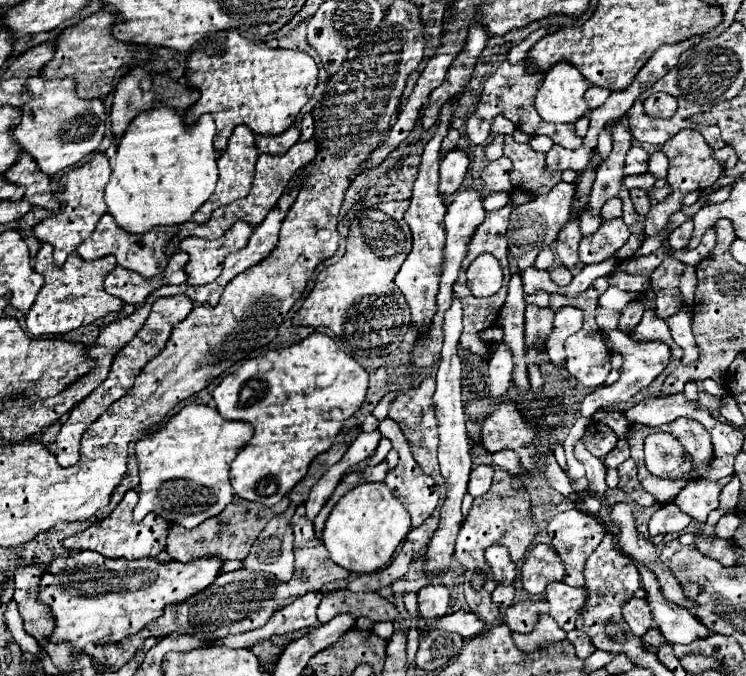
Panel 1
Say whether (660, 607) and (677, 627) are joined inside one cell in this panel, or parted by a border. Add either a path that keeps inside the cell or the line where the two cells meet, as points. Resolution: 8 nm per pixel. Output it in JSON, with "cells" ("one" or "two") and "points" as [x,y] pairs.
{"cells":"one","points":[[667,621]]}

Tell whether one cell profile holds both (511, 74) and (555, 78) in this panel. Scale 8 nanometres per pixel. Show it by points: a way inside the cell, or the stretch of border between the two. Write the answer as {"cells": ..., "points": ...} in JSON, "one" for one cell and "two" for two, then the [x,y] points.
{"cells":"two","points":[[545,71],[544,80],[536,93],[534,103],[538,115],[544,121],[549,121],[550,123],[574,124]]}

